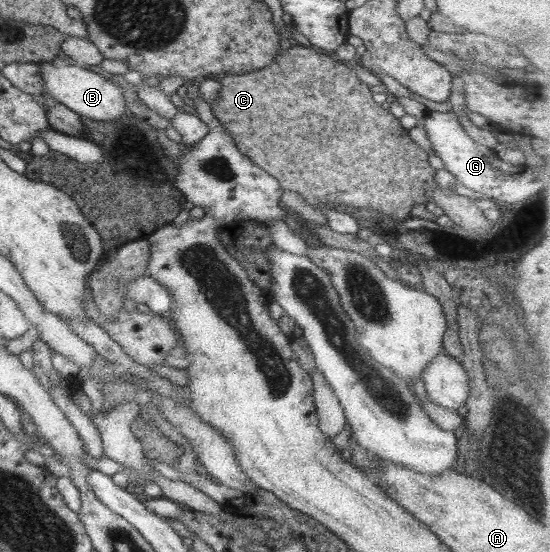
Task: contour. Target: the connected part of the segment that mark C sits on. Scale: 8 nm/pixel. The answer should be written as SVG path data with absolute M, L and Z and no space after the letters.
M285 46L271 61L270 65L246 74L226 75L220 82L219 95L210 106L214 117L221 123L220 127L224 127L224 131L232 137L238 151L254 165L268 172L279 183L282 191L288 190L292 193L298 193L312 207L319 208L322 204L332 204L344 210L366 208L367 210L382 212L399 222L410 216L410 208L416 203L428 203L429 199L425 197L426 190L438 188L435 182L436 170L428 164L427 153L409 138L408 131L399 125L397 117L394 117L388 110L383 109L380 104L370 98L369 87L358 80L355 72L335 57L316 53L312 47Z

